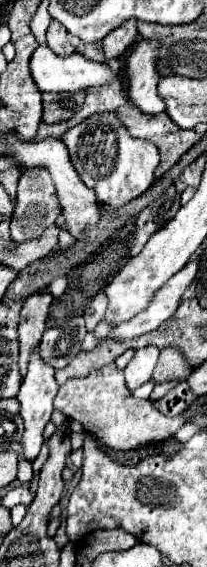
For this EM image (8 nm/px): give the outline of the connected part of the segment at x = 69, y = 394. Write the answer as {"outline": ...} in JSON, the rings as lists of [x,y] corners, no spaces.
{"outline":[[[115,363],[93,371],[85,379],[71,379],[63,387],[59,387],[59,393],[55,397],[55,409],[61,411],[65,417],[79,421],[85,431],[89,431],[103,445],[115,451],[131,451],[163,443],[185,425],[185,417],[165,417],[157,409],[153,409],[151,401],[131,397],[123,383],[123,371],[119,371]]]}

